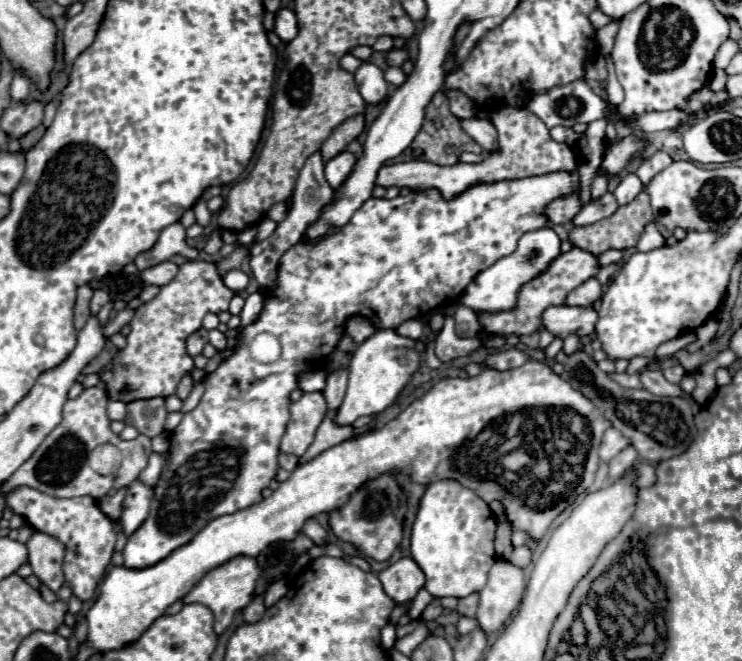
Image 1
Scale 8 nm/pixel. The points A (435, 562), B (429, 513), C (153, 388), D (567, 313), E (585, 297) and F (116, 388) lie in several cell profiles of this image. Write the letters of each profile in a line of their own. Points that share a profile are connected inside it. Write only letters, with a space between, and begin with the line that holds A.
A B
C F
D
E

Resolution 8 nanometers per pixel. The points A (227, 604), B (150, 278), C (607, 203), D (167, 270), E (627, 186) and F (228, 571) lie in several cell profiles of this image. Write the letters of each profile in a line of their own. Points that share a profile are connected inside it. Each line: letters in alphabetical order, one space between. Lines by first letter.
A F
B D
C
E

